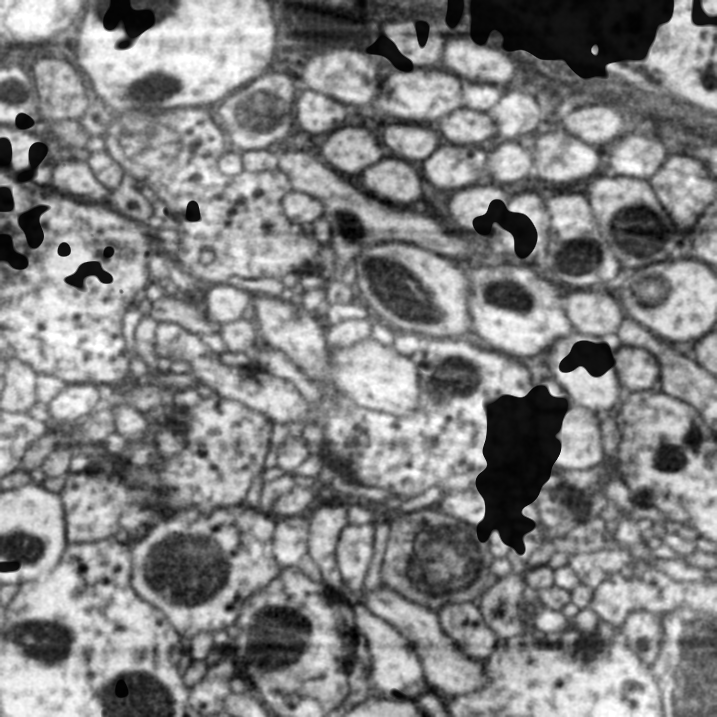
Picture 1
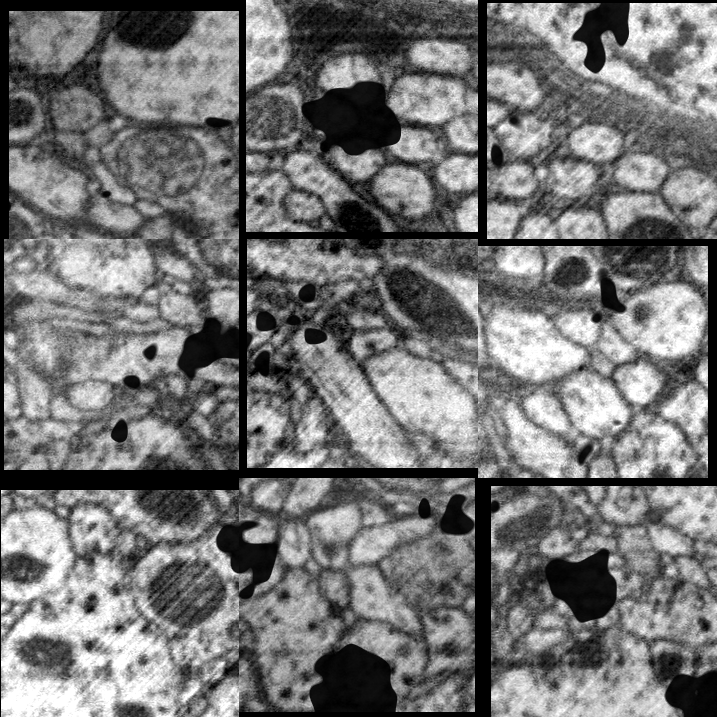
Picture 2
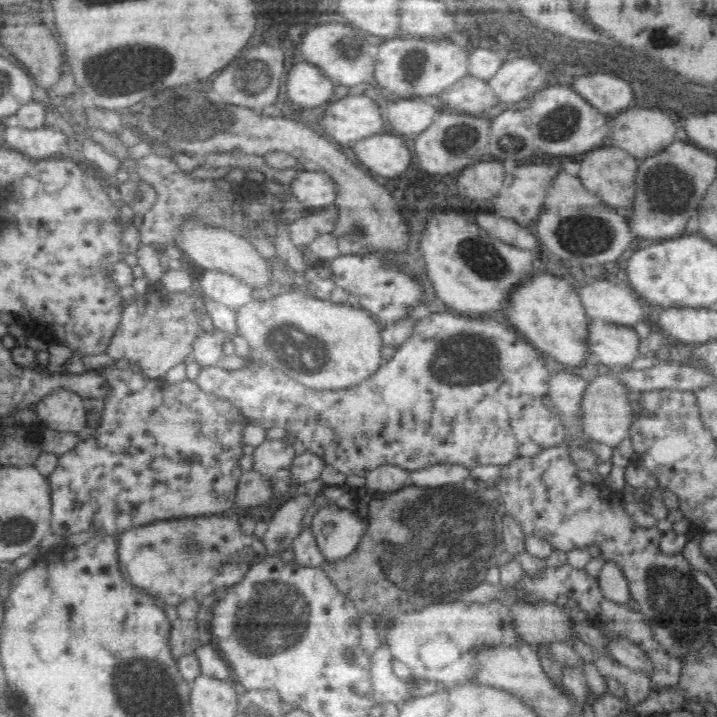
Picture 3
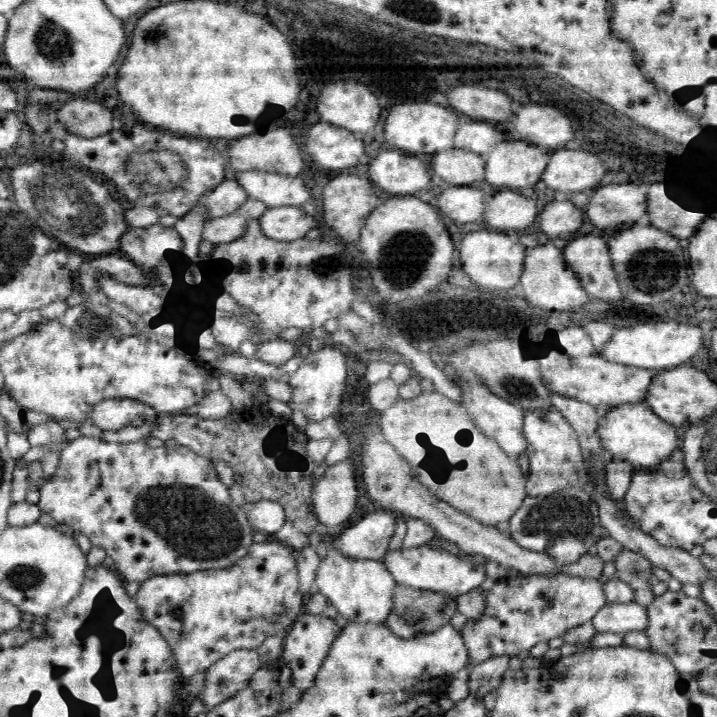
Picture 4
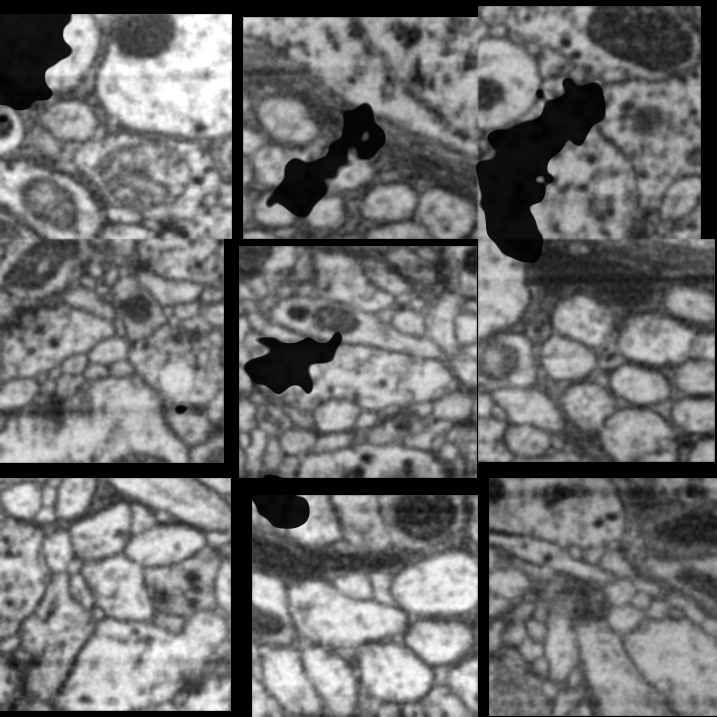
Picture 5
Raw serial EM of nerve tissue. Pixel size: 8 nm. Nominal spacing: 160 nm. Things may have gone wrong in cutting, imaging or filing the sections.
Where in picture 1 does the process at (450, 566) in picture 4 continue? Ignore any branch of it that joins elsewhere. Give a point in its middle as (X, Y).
(355, 551)

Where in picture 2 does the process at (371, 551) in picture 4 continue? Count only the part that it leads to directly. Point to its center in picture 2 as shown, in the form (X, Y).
(332, 528)

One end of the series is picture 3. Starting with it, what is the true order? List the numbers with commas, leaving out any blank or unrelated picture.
3, 1, 2, 5, 4

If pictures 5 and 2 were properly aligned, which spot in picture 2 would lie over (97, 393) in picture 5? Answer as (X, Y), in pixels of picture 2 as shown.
(603, 655)

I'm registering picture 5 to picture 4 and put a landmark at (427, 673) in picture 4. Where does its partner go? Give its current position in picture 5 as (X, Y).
(180, 667)

